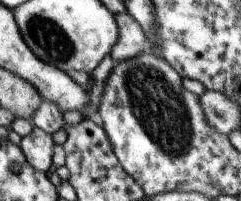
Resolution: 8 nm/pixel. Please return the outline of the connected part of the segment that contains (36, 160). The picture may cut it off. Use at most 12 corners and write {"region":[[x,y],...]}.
{"region":[[35,127],[20,148],[29,165],[52,165],[52,136]]}

